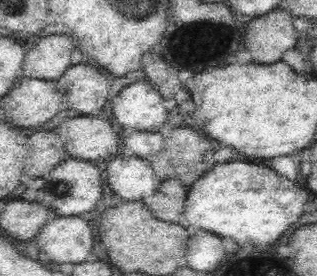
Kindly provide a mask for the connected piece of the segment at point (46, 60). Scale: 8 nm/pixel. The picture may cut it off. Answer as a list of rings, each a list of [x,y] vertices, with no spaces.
[[[41,36],[32,50],[27,50],[22,71],[27,78],[57,80],[71,66],[73,42],[69,36]]]

